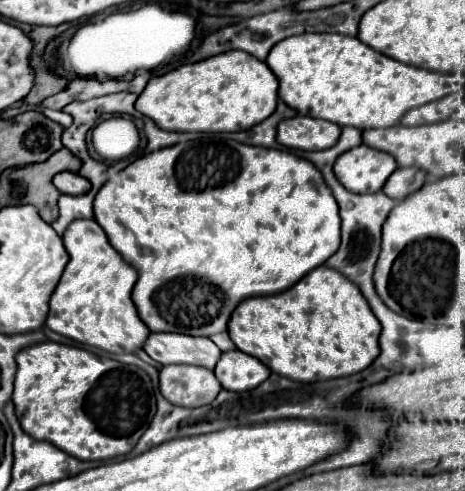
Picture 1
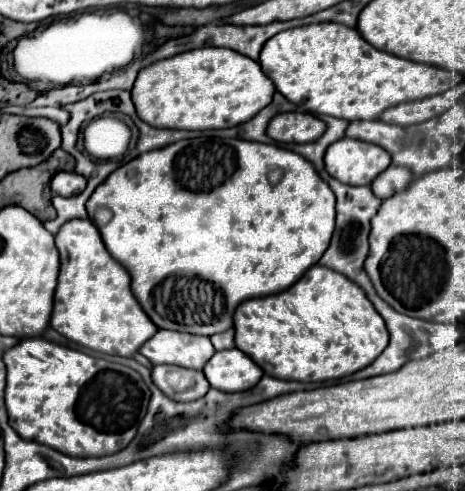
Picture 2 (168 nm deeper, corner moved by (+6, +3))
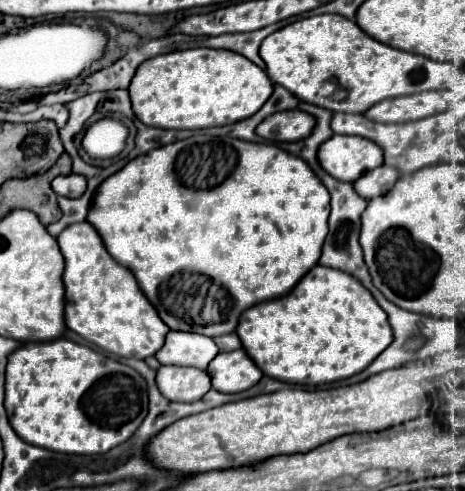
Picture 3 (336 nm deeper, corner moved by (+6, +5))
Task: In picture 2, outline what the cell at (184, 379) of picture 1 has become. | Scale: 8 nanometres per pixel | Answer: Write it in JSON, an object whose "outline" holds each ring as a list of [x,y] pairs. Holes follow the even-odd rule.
{"outline":[[[171,364],[153,368],[153,384],[165,396],[177,402],[199,400],[211,388],[201,370],[189,370],[189,368],[171,366]]]}

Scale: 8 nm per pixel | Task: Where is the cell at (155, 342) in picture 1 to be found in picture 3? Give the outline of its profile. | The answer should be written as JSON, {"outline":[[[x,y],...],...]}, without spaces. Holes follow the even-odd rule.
{"outline":[[[170,330],[161,350],[157,350],[157,360],[161,364],[175,366],[195,366],[207,368],[211,358],[219,352],[213,338],[194,332]]]}

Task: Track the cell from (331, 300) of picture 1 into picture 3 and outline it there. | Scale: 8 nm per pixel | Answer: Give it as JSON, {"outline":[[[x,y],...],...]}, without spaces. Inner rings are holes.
{"outline":[[[321,264],[313,266],[289,294],[247,308],[241,314],[235,332],[241,338],[243,350],[249,354],[249,358],[253,358],[253,362],[257,362],[263,374],[281,382],[307,386],[321,386],[363,372],[393,342],[387,314],[375,302],[373,294],[351,274],[325,268]]]}

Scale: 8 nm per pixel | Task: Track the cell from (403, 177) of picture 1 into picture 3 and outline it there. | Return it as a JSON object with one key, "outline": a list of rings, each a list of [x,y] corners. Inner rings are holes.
{"outline":[[[379,166],[377,170],[371,170],[369,174],[363,174],[357,182],[353,182],[353,186],[357,186],[357,192],[363,196],[363,198],[377,198],[385,192],[389,192],[395,182],[399,180],[399,170],[393,168],[393,166]]]}

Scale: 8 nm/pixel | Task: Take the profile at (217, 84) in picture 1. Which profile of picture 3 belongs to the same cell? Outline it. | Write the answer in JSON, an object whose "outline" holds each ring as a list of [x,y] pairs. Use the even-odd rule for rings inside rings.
{"outline":[[[193,48],[145,60],[129,86],[135,116],[155,128],[197,130],[253,116],[271,96],[273,82],[257,64],[231,50]]]}

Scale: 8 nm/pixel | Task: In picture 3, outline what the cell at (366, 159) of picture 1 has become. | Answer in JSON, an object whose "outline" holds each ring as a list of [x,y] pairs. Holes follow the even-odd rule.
{"outline":[[[331,136],[319,146],[319,164],[341,182],[355,182],[383,164],[383,150],[361,136]]]}

